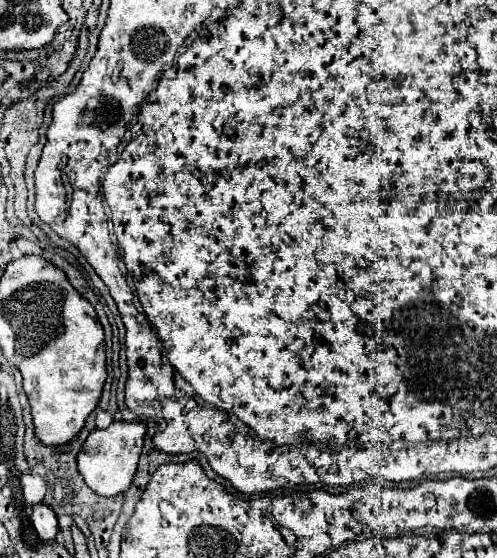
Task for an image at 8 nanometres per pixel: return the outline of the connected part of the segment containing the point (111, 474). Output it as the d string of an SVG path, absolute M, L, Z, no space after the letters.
M114 421L106 429L94 429L88 435L82 451L78 453L78 469L86 485L102 497L114 497L118 493L124 493L130 487L132 477L136 473L144 435L146 425L140 421Z

